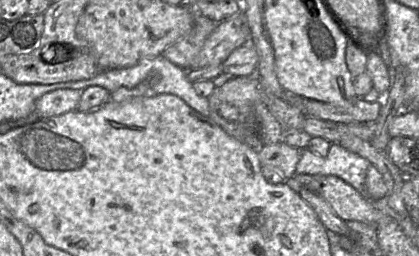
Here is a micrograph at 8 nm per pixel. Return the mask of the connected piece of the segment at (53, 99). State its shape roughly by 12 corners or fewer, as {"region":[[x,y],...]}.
{"region":[[83,90],[42,95],[34,114],[53,117],[77,110]]}

